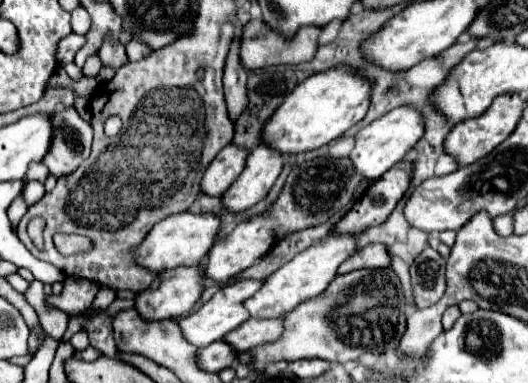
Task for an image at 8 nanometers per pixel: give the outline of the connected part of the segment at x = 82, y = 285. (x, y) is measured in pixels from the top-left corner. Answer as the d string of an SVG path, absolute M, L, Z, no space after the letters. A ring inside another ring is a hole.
M65 278L65 288L59 296L47 296L47 302L68 315L86 312L93 302L99 286L85 278Z

